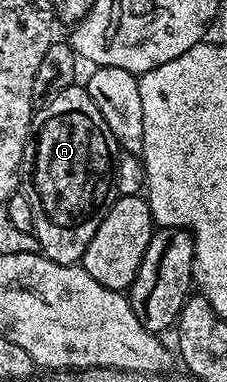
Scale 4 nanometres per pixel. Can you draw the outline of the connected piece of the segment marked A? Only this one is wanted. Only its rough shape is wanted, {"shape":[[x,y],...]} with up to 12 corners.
{"shape":[[88,90],[33,112],[20,190],[40,254],[80,264],[119,148]]}

